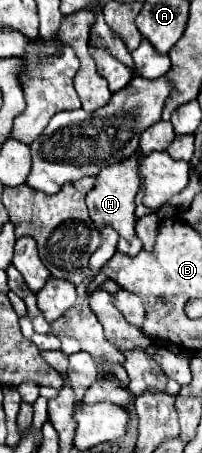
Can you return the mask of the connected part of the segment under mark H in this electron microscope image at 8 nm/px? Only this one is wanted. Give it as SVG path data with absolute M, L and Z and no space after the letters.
M136 155L128 157L126 161L108 165L106 169L102 169L98 173L98 183L86 195L86 205L88 205L90 219L94 221L94 225L98 229L112 227L126 241L132 241L136 237L136 233L134 233L134 223L136 223L136 217L134 217L134 197L136 197L136 193L140 189L140 179L138 179L136 171L138 171Z

